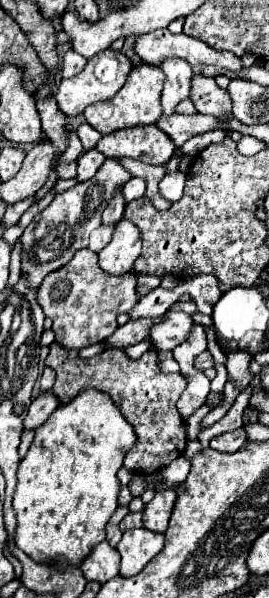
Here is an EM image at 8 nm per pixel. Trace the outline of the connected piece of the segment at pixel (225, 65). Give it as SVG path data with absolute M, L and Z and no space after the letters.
M159 29L147 35L141 35L135 43L135 51L149 65L161 65L163 59L177 57L177 59L189 61L193 67L215 65L233 73L243 69L243 61L231 51L217 51L211 45L195 37L189 37L185 33L179 33L179 35L169 33L169 29Z

